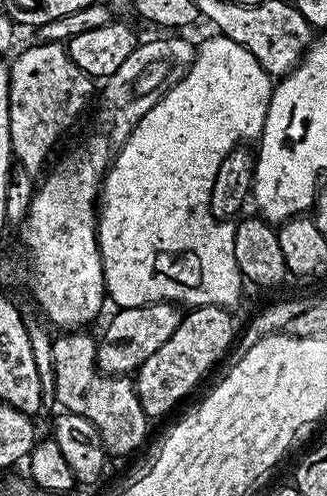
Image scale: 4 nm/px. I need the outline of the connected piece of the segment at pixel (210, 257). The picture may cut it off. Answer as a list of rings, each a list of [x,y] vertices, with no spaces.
[[[212,33],[209,39],[204,39],[194,51],[194,62],[178,81],[178,85],[171,87],[159,101],[138,121],[138,125],[130,133],[130,137],[124,142],[123,147],[116,152],[112,166],[108,168],[103,180],[102,190],[98,200],[98,222],[96,225],[96,240],[100,246],[102,257],[102,269],[104,270],[104,290],[107,298],[116,302],[117,308],[137,307],[147,303],[174,303],[185,308],[194,307],[223,307],[232,309],[232,306],[240,299],[240,294],[246,288],[246,280],[238,269],[238,261],[234,261],[234,233],[236,223],[216,219],[210,209],[210,189],[214,189],[214,173],[218,173],[218,165],[222,165],[222,157],[241,145],[248,145],[259,140],[262,129],[266,125],[266,113],[270,109],[270,97],[274,86],[273,76],[258,65],[254,53],[242,49],[238,41],[230,41],[230,37],[219,33]]]

